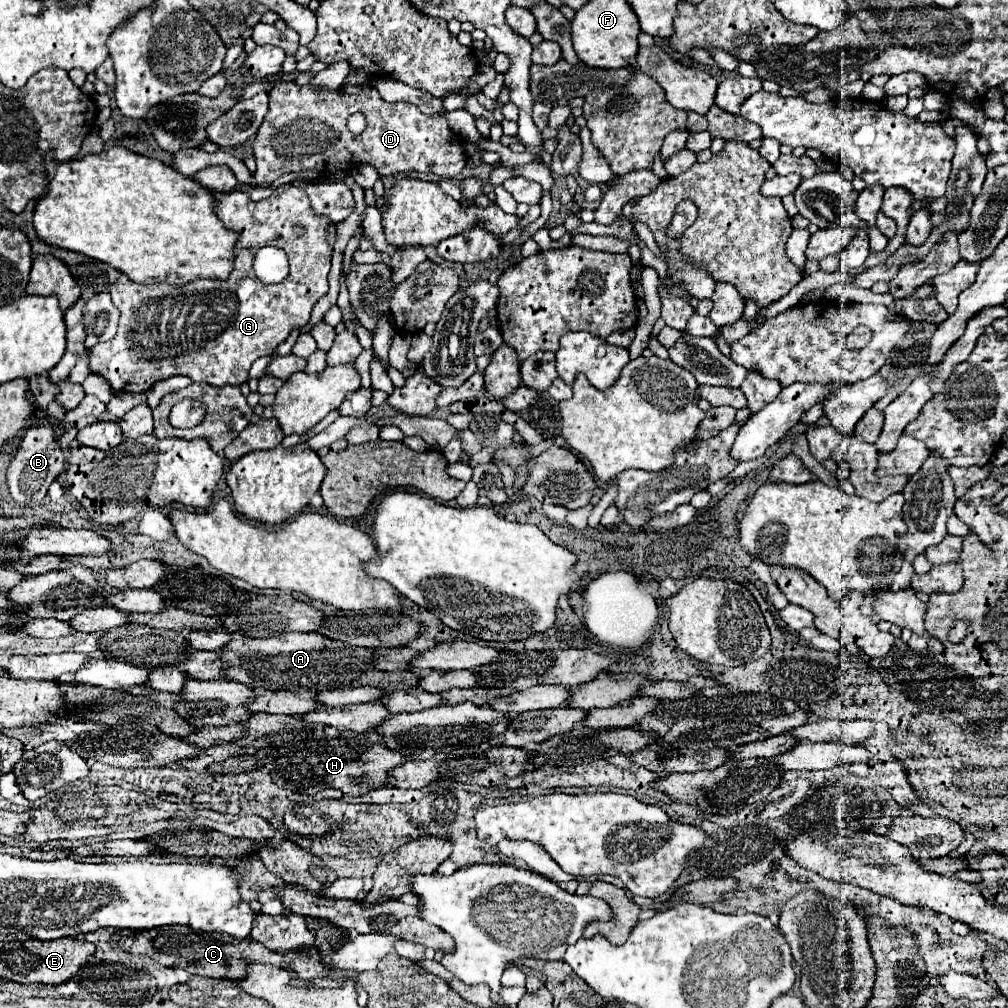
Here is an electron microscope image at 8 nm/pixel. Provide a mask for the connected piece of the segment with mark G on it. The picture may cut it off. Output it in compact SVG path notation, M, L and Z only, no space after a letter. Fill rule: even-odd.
M288 188L286 192L282 194L272 194L270 198L264 198L260 202L254 202L250 200L250 196L246 192L228 192L222 196L222 200L216 204L216 214L218 218L226 224L228 230L234 230L240 234L240 240L236 244L236 264L234 264L234 270L230 274L228 280L220 282L220 280L194 280L190 284L184 284L184 286L170 286L170 284L150 284L150 286L142 286L142 284L136 284L132 282L128 276L120 276L118 282L114 282L110 286L110 296L112 296L112 302L116 304L116 308L120 310L120 320L118 320L118 332L112 340L108 342L102 342L102 344L96 344L90 348L90 360L88 360L88 370L90 374L100 374L102 378L108 380L110 388L114 392L148 392L156 382L160 380L166 380L166 378L172 378L172 376L188 376L192 382L206 382L206 384L212 384L212 386L226 386L226 384L232 384L232 386L240 386L246 382L248 378L248 370L250 366L254 364L254 360L258 360L260 356L270 356L272 350L282 344L292 330L300 330L304 324L308 324L310 320L310 312L314 308L314 304L328 292L328 272L330 272L330 260L332 260L332 246L328 244L326 236L328 236L328 228L332 226L332 220L328 216L320 216L320 214L314 214L312 206L310 206L310 200L306 196L304 190L300 188ZM294 226L302 226L302 234L296 234L294 232ZM264 246L276 246L276 248L282 248L288 256L288 262L290 262L290 274L280 282L280 284L264 284L256 278L254 274L254 268L252 268L252 260L256 256L256 252Z

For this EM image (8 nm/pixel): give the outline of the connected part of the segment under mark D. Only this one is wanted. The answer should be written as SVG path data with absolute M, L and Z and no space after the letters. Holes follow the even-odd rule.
M280 82L268 96L270 108L252 146L258 164L256 186L270 186L286 172L348 172L360 162L372 164L382 178L408 172L432 172L440 178L454 178L468 162L464 138L448 126L444 116L426 116L418 106L408 102L390 104L380 98L376 88L364 88L348 96L342 92L314 92L310 86ZM356 112L364 114L366 128L360 134L350 134L346 122Z

